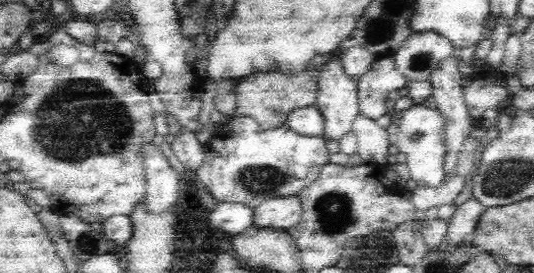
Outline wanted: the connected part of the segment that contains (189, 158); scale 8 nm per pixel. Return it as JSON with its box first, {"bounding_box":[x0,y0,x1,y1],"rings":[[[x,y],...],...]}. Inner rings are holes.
{"bounding_box":[172,126,211,173],"rings":[[[179,126],[179,132],[177,132],[176,138],[172,141],[173,152],[177,154],[187,173],[193,173],[201,167],[207,152],[211,150],[211,145],[209,144],[210,140],[199,142],[197,133],[187,126]]]}

